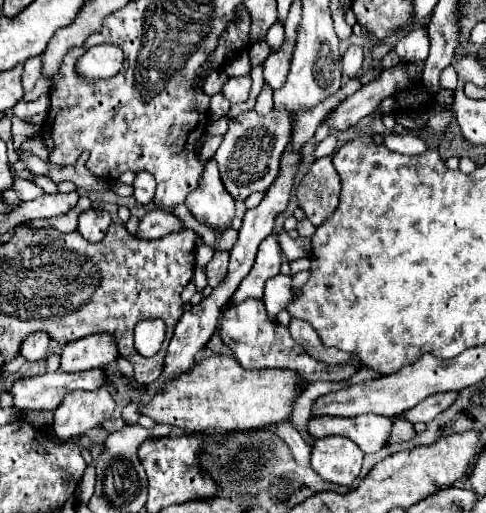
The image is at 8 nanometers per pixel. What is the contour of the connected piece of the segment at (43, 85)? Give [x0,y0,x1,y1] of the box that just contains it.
[25,76,51,100]

